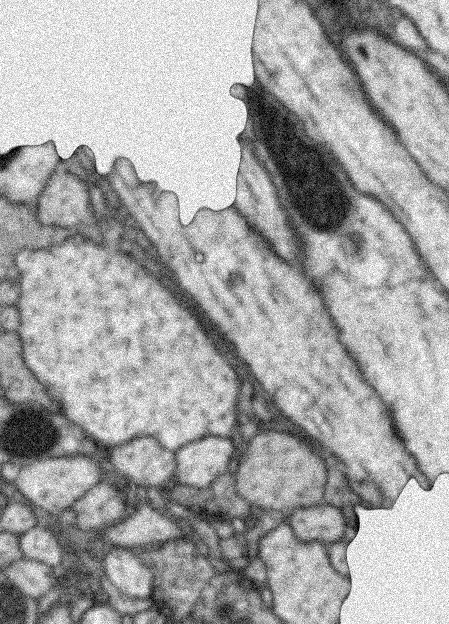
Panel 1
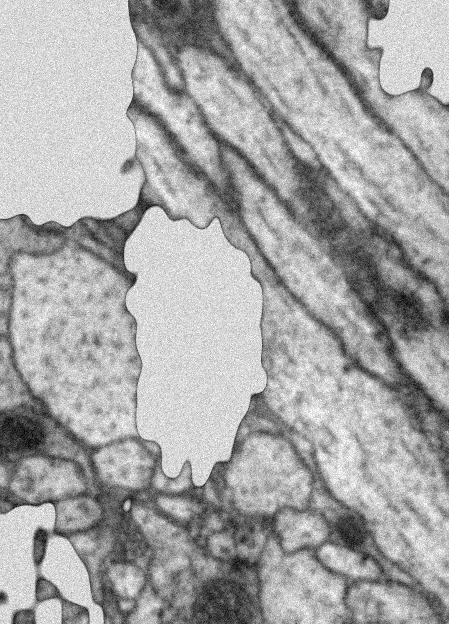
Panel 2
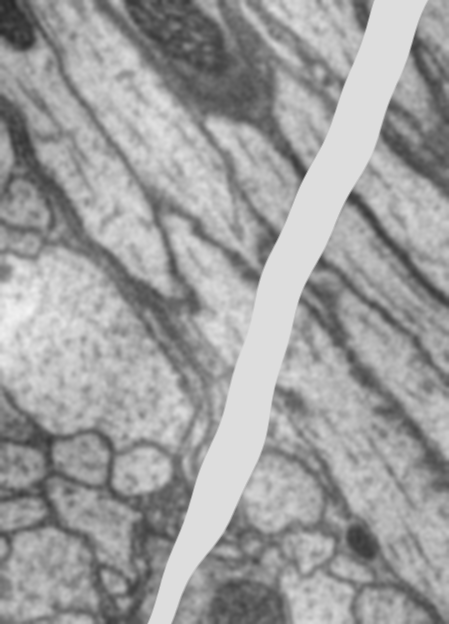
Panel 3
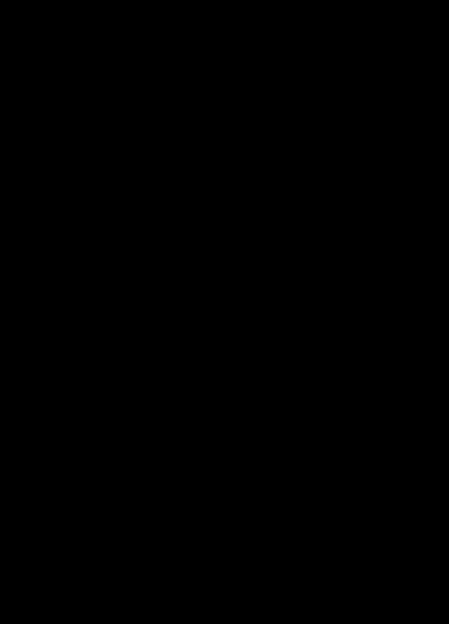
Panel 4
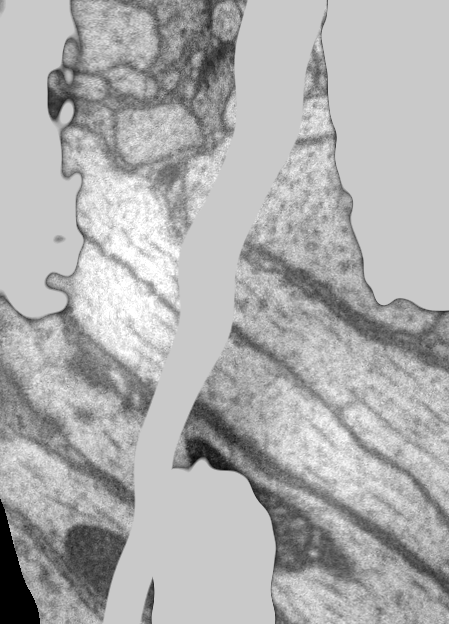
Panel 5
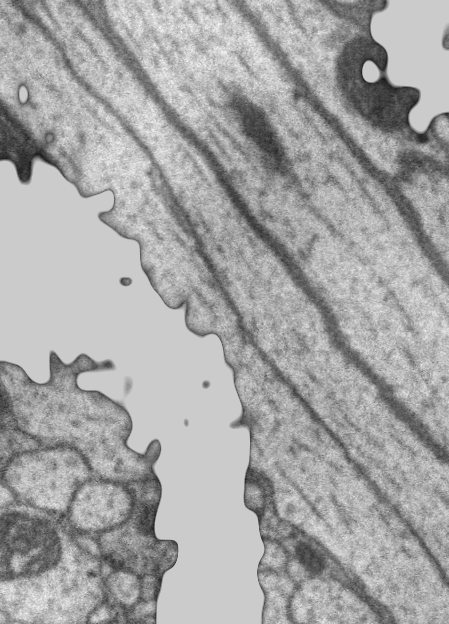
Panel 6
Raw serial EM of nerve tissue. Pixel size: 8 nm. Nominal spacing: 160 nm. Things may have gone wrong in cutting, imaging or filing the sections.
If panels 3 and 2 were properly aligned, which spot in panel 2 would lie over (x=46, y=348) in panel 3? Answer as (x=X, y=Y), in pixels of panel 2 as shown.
(x=65, y=356)

